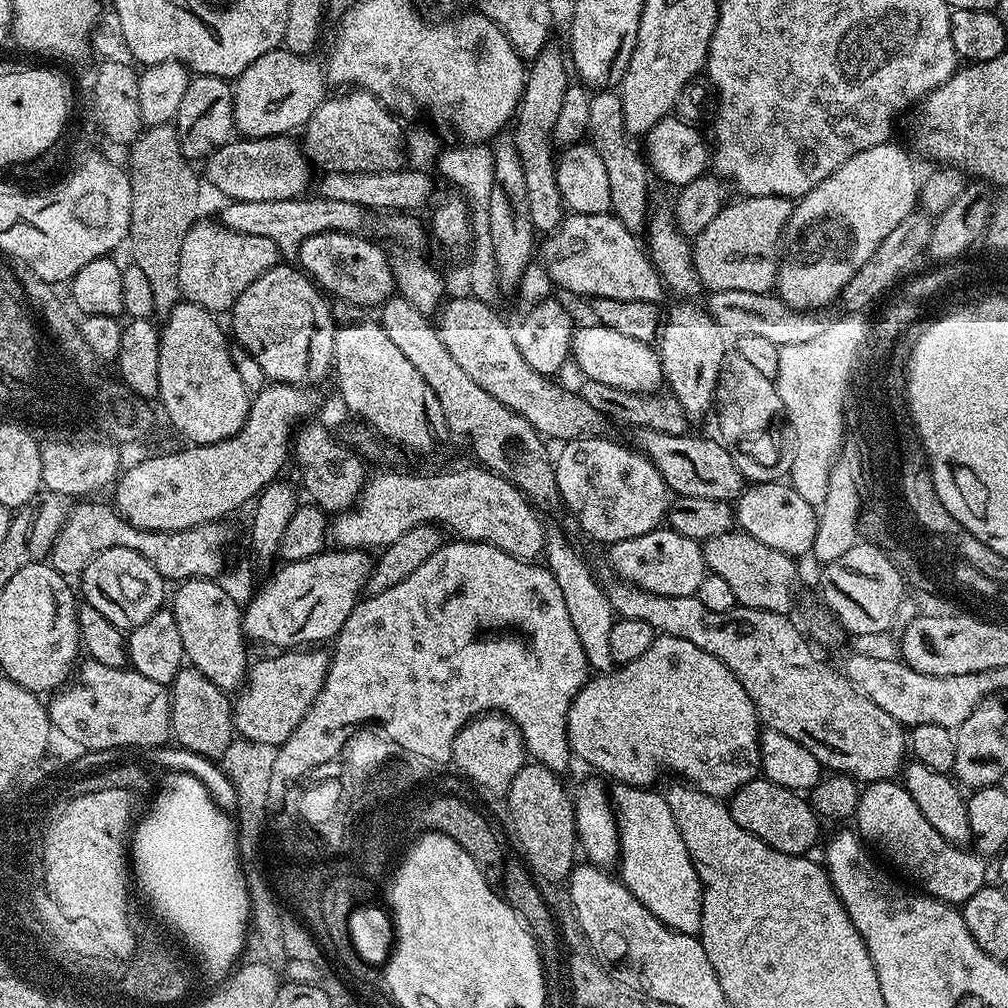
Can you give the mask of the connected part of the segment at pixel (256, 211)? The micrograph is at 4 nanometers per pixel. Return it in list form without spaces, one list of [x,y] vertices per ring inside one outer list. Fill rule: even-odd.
[[[304,196],[295,200],[284,199],[275,200],[274,202],[246,202],[245,200],[235,200],[225,203],[220,216],[219,223],[224,227],[234,230],[236,233],[250,234],[254,237],[270,238],[281,252],[281,257],[285,261],[293,261],[300,252],[301,244],[308,237],[314,234],[326,232],[355,232],[359,233],[364,224],[364,209],[352,202],[342,202],[341,200],[326,199],[321,196],[310,197]]]

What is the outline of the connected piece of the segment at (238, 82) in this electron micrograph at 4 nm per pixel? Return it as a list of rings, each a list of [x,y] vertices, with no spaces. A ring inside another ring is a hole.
[[[278,47],[262,54],[262,57],[255,59],[233,83],[235,129],[247,139],[289,135],[294,129],[301,129],[326,98],[326,74],[323,65],[286,49]]]

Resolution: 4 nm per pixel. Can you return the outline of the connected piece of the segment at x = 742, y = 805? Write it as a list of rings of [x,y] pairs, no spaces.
[[[757,778],[746,782],[730,797],[730,811],[734,822],[774,850],[791,856],[808,856],[820,836],[821,821],[809,801],[799,792],[792,792],[786,786]]]

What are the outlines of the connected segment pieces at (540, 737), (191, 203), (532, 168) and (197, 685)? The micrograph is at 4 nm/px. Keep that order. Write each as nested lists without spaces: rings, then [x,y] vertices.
[[[459,538],[445,543],[439,548],[410,578],[398,582],[398,586],[390,586],[390,590],[382,590],[377,596],[365,595],[357,604],[350,618],[342,626],[342,630],[334,637],[336,653],[330,656],[328,677],[324,680],[324,686],[316,701],[310,706],[310,710],[298,722],[294,734],[286,738],[286,742],[275,749],[275,756],[271,760],[271,779],[281,788],[291,789],[294,782],[294,774],[304,771],[304,768],[318,766],[325,761],[325,757],[332,756],[340,747],[340,741],[346,726],[359,724],[361,721],[383,722],[390,724],[392,728],[400,731],[405,743],[409,744],[413,751],[424,752],[424,755],[444,759],[448,755],[448,746],[454,746],[454,738],[478,716],[485,714],[499,714],[508,717],[516,724],[520,736],[524,740],[527,755],[537,764],[544,764],[550,771],[564,774],[568,763],[573,763],[572,748],[568,744],[568,711],[574,702],[576,695],[582,690],[582,686],[590,679],[590,669],[586,650],[582,648],[582,641],[578,638],[578,630],[574,630],[574,622],[570,622],[570,613],[566,610],[566,598],[562,598],[562,586],[554,578],[552,571],[543,563],[530,560],[519,560],[517,556],[506,554],[493,544],[483,544],[480,540],[461,540]]]
[[[157,124],[141,131],[130,151],[132,157],[126,163],[126,171],[132,201],[126,249],[132,255],[131,263],[146,274],[146,282],[150,282],[150,291],[154,293],[155,319],[163,322],[182,303],[178,278],[180,255],[186,234],[201,215],[202,180],[182,154],[180,136],[172,124]]]
[[[555,46],[542,49],[530,62],[524,77],[524,92],[514,117],[514,139],[518,158],[522,162],[522,175],[526,178],[526,198],[530,202],[530,222],[537,233],[549,234],[560,227],[566,216],[566,205],[558,190],[556,181],[556,160],[554,152],[554,126],[570,83],[570,68],[566,56]]]
[[[191,666],[181,670],[170,685],[170,736],[179,747],[215,762],[234,739],[234,704],[229,693]]]

